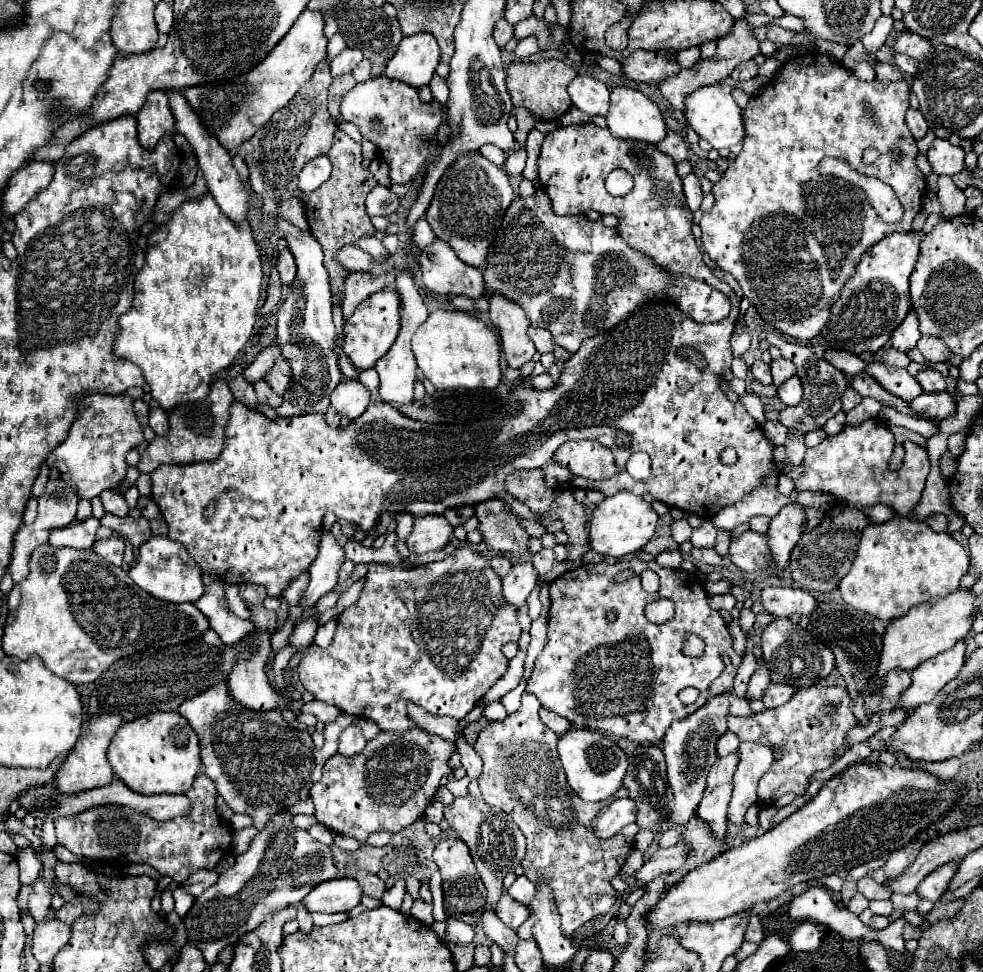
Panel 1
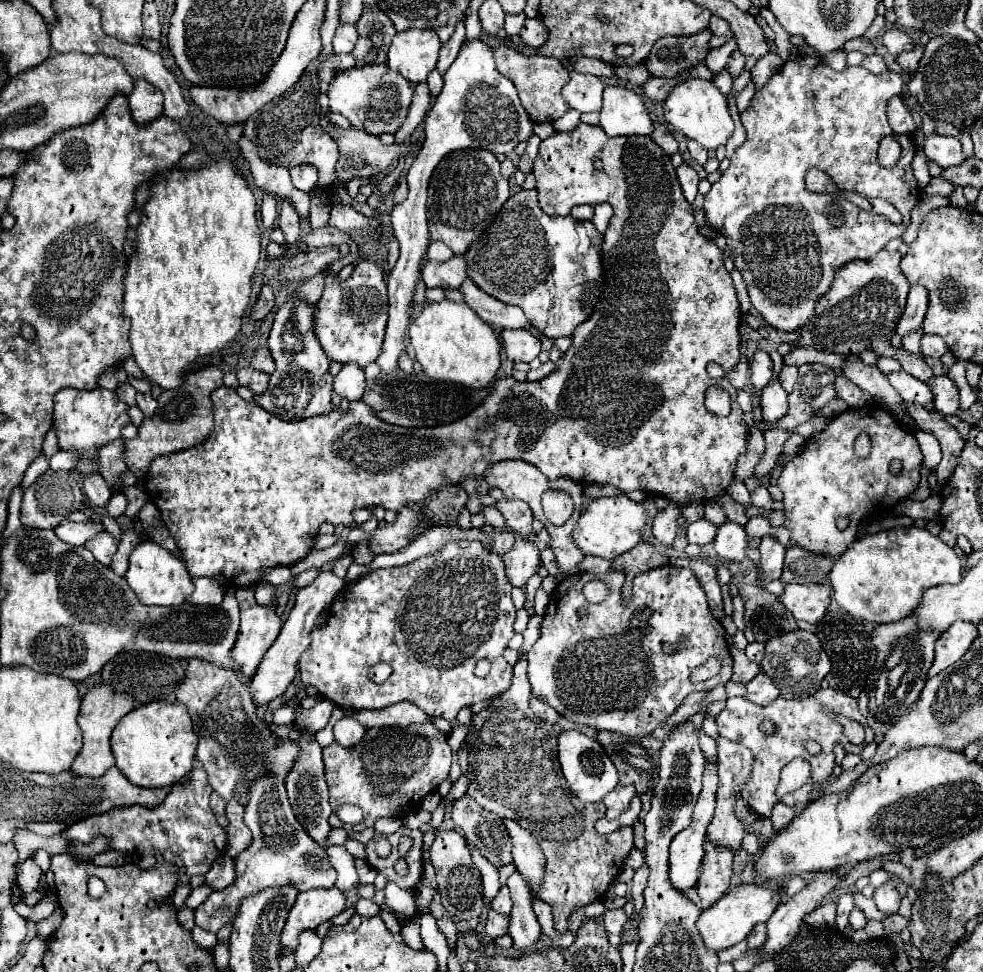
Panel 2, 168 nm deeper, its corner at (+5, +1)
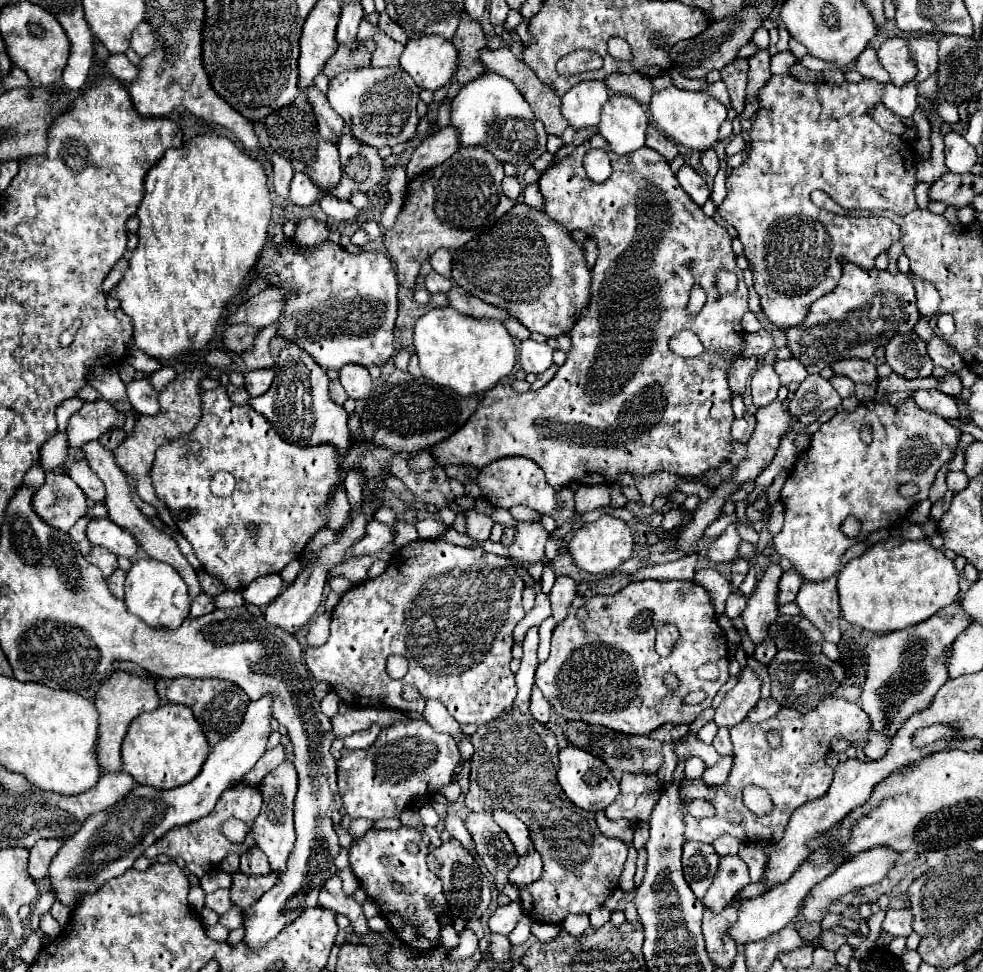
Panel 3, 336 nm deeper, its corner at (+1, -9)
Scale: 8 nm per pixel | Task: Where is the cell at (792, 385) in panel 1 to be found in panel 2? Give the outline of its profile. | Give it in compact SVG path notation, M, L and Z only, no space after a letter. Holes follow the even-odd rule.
M782 367L782 371L780 371L780 385L782 385L782 389L786 393L792 393L792 387L796 383L796 373L798 373L796 367Z

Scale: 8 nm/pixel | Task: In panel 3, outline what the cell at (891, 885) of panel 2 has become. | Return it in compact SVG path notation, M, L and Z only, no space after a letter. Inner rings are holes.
M910 909L900 911L888 911L882 929L888 931L894 937L908 937L912 933L912 913Z

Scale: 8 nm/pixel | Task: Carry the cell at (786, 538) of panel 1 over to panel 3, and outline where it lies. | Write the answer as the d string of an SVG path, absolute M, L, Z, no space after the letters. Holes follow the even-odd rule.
M770 565L764 573L764 577L758 581L756 591L748 599L748 605L742 613L748 637L754 645L760 645L762 639L768 633L768 627L778 617L776 609L776 595L778 595L778 581L780 581L782 569L778 565Z

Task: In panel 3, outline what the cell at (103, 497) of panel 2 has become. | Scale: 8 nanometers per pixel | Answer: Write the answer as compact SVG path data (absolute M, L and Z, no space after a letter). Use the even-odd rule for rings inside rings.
M80 459L80 461L74 461L68 469L68 475L72 477L72 481L86 493L86 497L90 501L96 501L96 503L102 503L104 497L106 497L106 491L104 491L104 483L100 483L98 475L88 467L86 459Z

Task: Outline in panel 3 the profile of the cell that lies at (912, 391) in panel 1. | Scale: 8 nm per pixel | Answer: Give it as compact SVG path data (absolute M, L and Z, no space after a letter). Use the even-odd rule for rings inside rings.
M930 389L930 391L914 391L914 399L916 403L920 403L920 407L936 415L942 415L944 419L960 419L960 405L958 399L952 395Z

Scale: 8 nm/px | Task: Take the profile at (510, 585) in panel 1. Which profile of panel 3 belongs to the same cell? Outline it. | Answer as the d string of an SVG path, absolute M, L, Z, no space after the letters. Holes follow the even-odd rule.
M538 521L530 523L520 523L516 527L516 535L510 549L510 555L516 559L526 559L526 561L540 561L544 555L544 545L548 541L548 531L542 527Z

